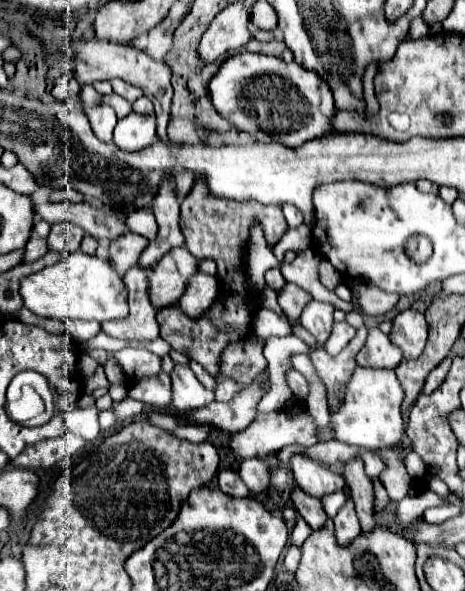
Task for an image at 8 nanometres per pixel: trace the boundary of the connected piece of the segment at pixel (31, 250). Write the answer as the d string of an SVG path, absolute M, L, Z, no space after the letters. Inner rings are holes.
M30 239L25 246L24 259L22 260L22 262L34 262L43 257L47 252L48 248L45 239Z

